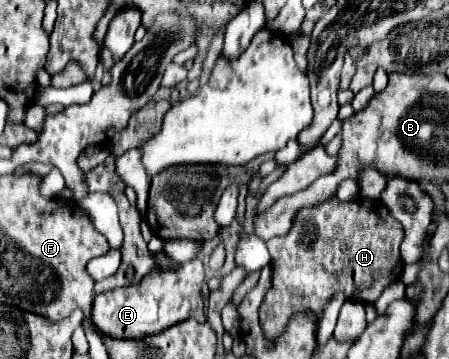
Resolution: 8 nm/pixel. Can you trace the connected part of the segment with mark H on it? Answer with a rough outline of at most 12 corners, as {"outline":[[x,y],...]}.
{"outline":[[381,201],[299,209],[267,243],[265,337],[335,291],[387,287],[401,223]]}

